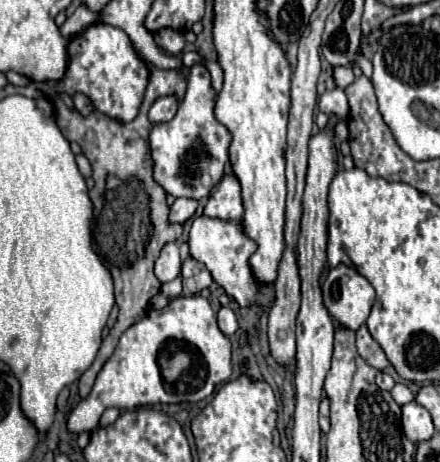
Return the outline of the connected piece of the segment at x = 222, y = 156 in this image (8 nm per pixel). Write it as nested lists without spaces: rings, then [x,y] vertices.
[[[195,65],[187,75],[187,93],[177,115],[167,123],[157,123],[151,129],[151,153],[155,161],[153,177],[163,189],[173,197],[189,197],[203,199],[209,197],[209,189],[201,183],[201,173],[209,173],[213,185],[217,185],[223,177],[225,163],[229,161],[229,145],[231,135],[225,125],[221,125],[215,117],[215,101],[217,93],[211,87],[209,71],[203,65]]]

